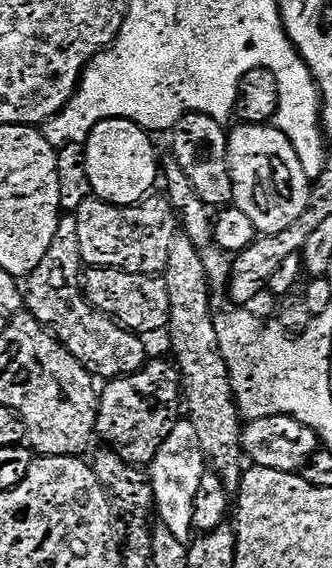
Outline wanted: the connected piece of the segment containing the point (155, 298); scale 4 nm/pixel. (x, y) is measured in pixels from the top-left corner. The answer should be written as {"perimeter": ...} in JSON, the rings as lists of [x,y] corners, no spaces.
{"perimeter":[[[90,268],[84,276],[84,295],[90,305],[122,325],[131,334],[158,332],[170,323],[170,299],[165,283],[153,276],[121,272],[115,268]]]}

